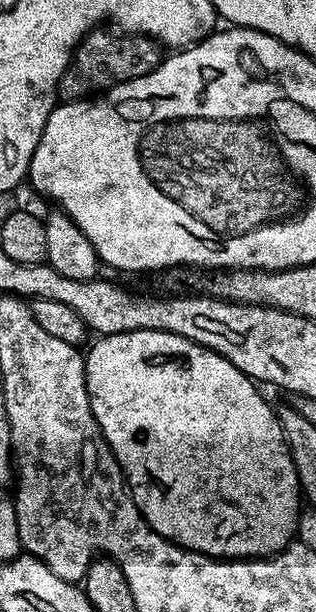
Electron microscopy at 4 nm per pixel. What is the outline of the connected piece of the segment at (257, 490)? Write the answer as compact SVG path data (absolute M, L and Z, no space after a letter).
M136 330L135 332L121 332L120 334L112 334L95 339L95 344L89 345L90 353L85 353L86 362L86 389L88 390L88 398L90 399L90 409L94 415L94 421L98 424L98 429L102 431L102 436L106 440L106 445L112 450L112 454L116 458L116 462L122 468L122 475L126 477L126 487L130 489L130 496L134 500L134 504L138 508L139 514L148 522L148 526L152 526L152 530L156 530L156 534L160 534L166 540L172 540L179 544L182 548L187 548L190 552L202 552L205 556L212 556L224 560L248 560L251 558L265 558L268 556L276 556L283 548L287 548L295 539L296 529L298 527L298 518L300 509L298 509L298 500L300 504L300 489L298 486L298 475L294 469L294 463L290 457L290 451L286 445L286 439L282 433L282 427L278 421L277 411L258 393L259 385L251 380L249 376L245 376L239 368L232 366L232 362L228 362L218 352L213 352L210 348L200 346L196 342L192 342L188 338L180 338L180 334L168 334L160 330Z

